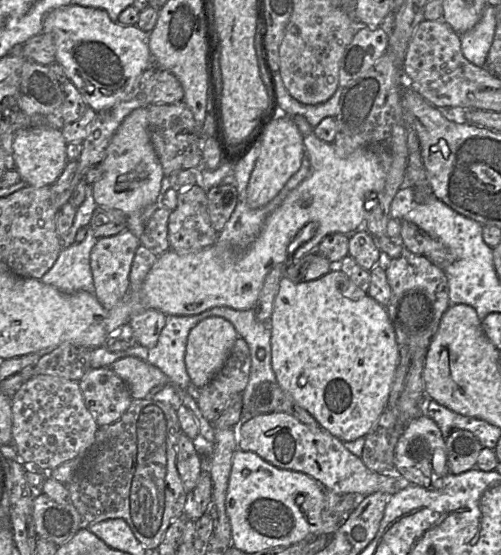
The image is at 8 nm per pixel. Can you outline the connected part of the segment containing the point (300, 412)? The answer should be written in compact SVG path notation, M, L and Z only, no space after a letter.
M263 382L254 390L251 400L246 406L245 417L273 412L290 414L309 427L320 426L315 418L300 407L279 384L276 382Z

